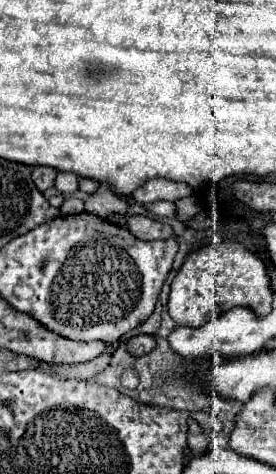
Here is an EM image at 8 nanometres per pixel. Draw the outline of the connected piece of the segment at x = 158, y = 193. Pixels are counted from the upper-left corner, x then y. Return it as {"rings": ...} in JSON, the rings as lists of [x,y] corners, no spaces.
{"rings":[[[153,178],[149,182],[145,182],[139,190],[135,190],[135,194],[131,194],[139,204],[149,204],[159,200],[177,201],[179,198],[190,196],[192,189],[183,182],[173,182],[173,180],[165,180],[165,178]]]}

